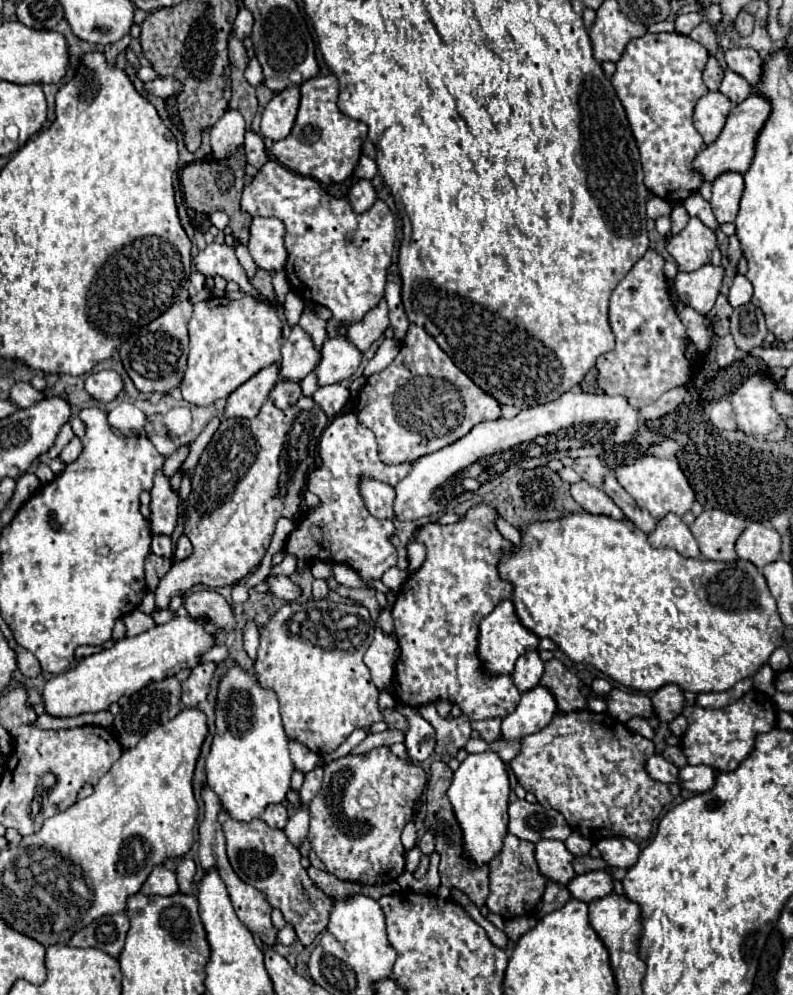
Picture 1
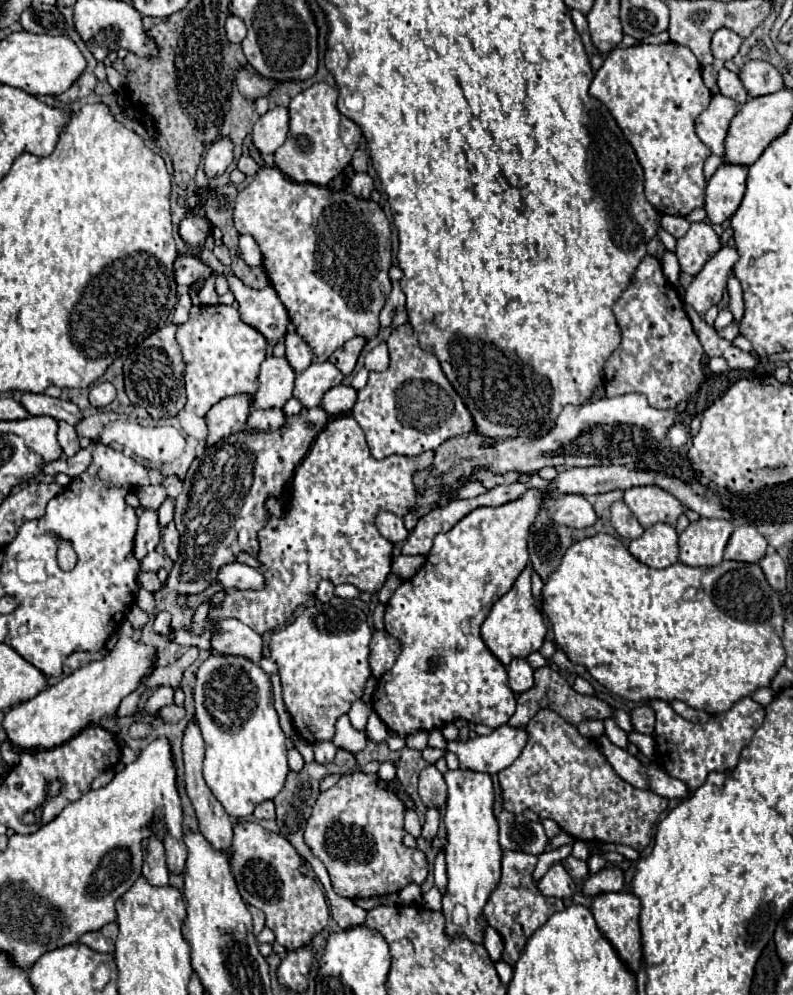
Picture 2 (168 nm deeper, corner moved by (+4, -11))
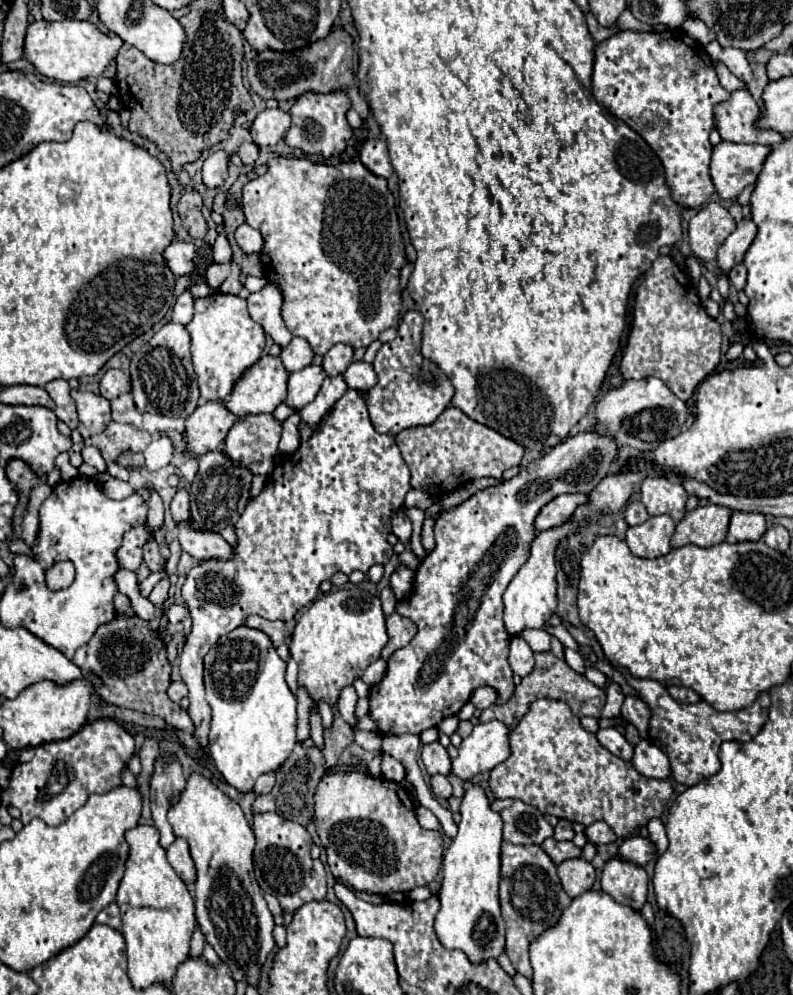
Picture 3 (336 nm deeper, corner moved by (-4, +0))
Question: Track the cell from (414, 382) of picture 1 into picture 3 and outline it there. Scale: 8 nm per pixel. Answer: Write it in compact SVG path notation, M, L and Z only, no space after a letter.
M407 311L399 323L399 333L393 341L383 343L373 367L379 375L375 387L367 391L367 409L375 431L385 435L397 435L407 427L433 423L449 405L453 387L447 375L421 355L421 331L423 315L419 311Z

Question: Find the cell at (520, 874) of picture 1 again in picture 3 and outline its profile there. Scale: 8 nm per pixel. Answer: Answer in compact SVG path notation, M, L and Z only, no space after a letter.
M501 843L501 883L499 883L501 913L507 923L507 947L505 953L511 959L517 973L531 979L533 971L529 965L529 945L543 931L553 927L563 909L571 903L571 897L563 891L557 877L555 863L539 845L513 845Z

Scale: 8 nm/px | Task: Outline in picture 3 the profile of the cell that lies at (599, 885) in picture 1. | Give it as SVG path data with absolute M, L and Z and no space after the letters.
M631 835L629 839L625 839L619 847L619 857L627 859L639 867L643 867L651 857L653 857L655 845L641 835Z

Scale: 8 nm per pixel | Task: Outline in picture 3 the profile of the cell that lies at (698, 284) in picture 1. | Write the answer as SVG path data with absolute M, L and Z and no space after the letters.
M741 219L737 223L737 229L725 239L725 243L719 247L717 253L717 263L725 273L729 273L729 269L743 259L755 235L757 235L757 225L753 219Z

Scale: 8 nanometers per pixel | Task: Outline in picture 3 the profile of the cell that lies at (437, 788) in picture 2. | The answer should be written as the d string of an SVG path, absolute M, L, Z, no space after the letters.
M439 741L423 745L421 759L423 759L429 775L435 775L435 773L449 775L449 771L451 771L451 759L447 755L447 749Z

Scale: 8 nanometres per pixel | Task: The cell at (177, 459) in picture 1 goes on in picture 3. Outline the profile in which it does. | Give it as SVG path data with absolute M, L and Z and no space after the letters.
M151 491L149 513L147 513L147 531L155 533L161 529L161 525L163 525L163 501L155 491Z

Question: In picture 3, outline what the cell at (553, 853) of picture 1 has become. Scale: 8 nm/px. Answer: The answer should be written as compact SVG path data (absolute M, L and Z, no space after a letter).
M569 859L563 861L557 867L559 879L563 883L563 889L567 891L569 897L579 897L581 893L589 891L595 883L595 869L589 861L585 859Z

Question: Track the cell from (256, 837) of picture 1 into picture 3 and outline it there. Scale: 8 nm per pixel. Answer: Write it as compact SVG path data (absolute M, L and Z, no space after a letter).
M259 813L259 815L253 815L253 831L257 837L257 845L253 851L253 865L255 865L255 877L257 877L263 893L277 895L285 913L295 913L303 903L325 899L325 895L327 895L325 869L319 859L311 859L309 849L313 845L313 839L303 825L299 825L295 821L287 821L277 813Z

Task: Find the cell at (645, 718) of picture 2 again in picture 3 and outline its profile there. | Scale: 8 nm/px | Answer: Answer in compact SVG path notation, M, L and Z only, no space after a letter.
M625 697L625 703L621 707L621 717L627 719L629 723L633 723L643 739L647 737L647 727L649 727L651 711L649 711L649 707L639 697Z

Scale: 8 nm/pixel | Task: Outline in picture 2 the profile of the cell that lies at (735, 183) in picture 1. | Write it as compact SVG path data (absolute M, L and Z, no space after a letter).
M723 164L705 188L705 210L711 224L723 224L739 208L745 194L747 166Z

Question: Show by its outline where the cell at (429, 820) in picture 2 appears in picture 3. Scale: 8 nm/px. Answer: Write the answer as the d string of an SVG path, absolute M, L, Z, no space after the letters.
M433 775L431 777L431 791L437 799L449 799L451 797L451 783L447 781L445 775Z

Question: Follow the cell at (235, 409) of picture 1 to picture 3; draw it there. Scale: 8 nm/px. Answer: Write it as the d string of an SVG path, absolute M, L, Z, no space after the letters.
M209 401L199 405L185 419L185 455L197 457L209 451L217 451L233 423L235 415L223 411L223 403Z

